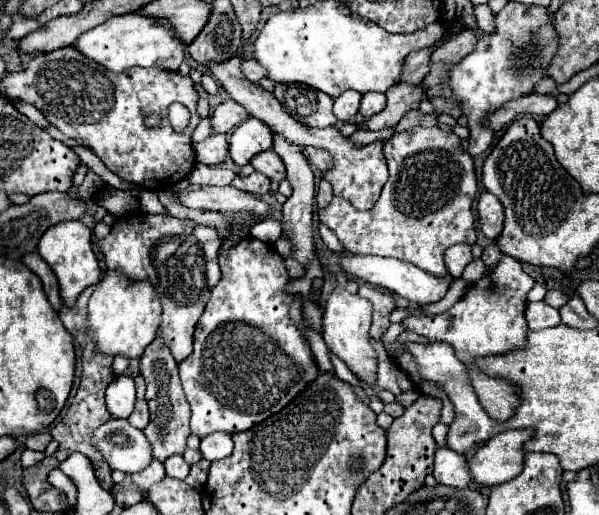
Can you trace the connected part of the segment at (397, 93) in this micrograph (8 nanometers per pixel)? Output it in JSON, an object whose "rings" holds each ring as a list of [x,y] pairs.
{"rings":[[[394,84],[388,88],[388,106],[378,114],[370,116],[360,122],[362,130],[382,130],[382,128],[394,128],[404,114],[410,110],[418,110],[424,100],[430,100],[422,84]]]}

